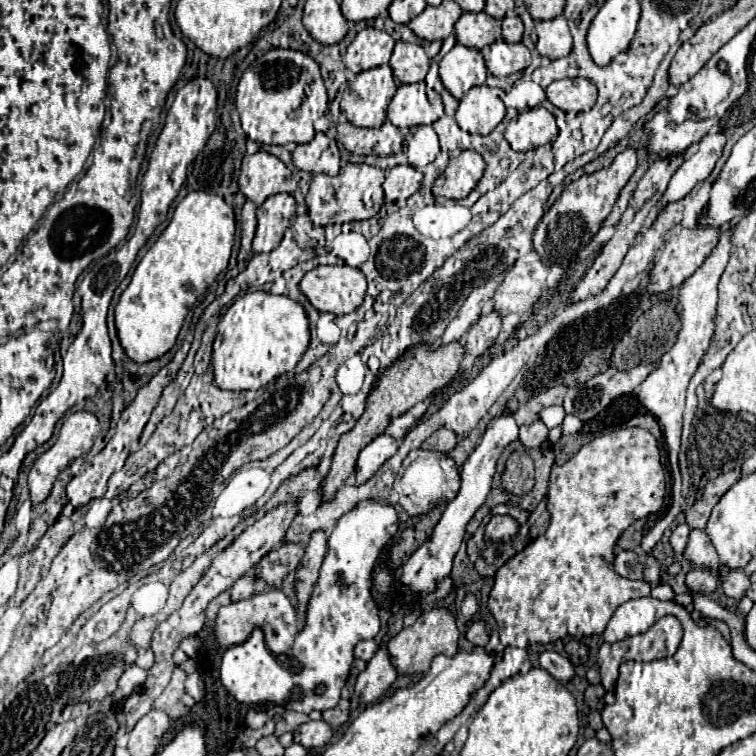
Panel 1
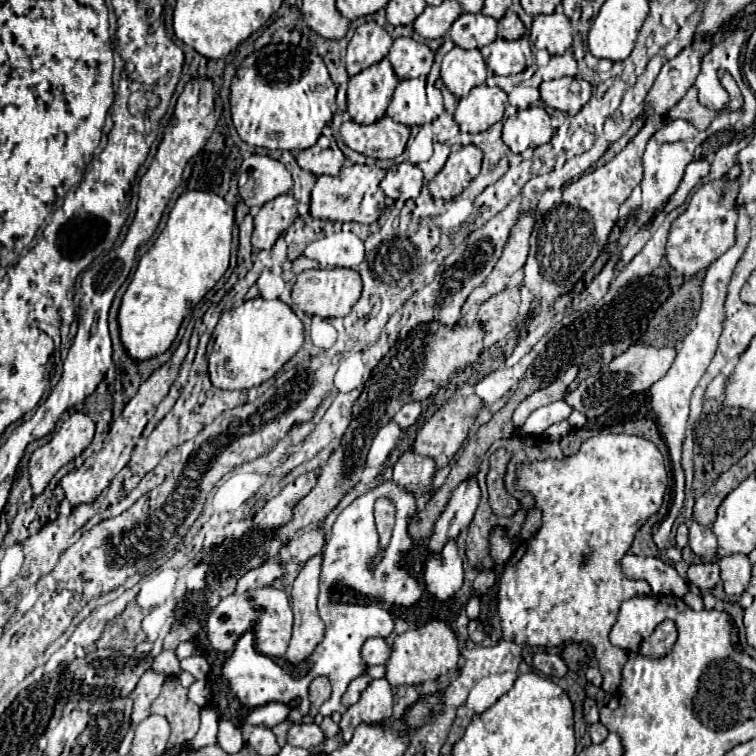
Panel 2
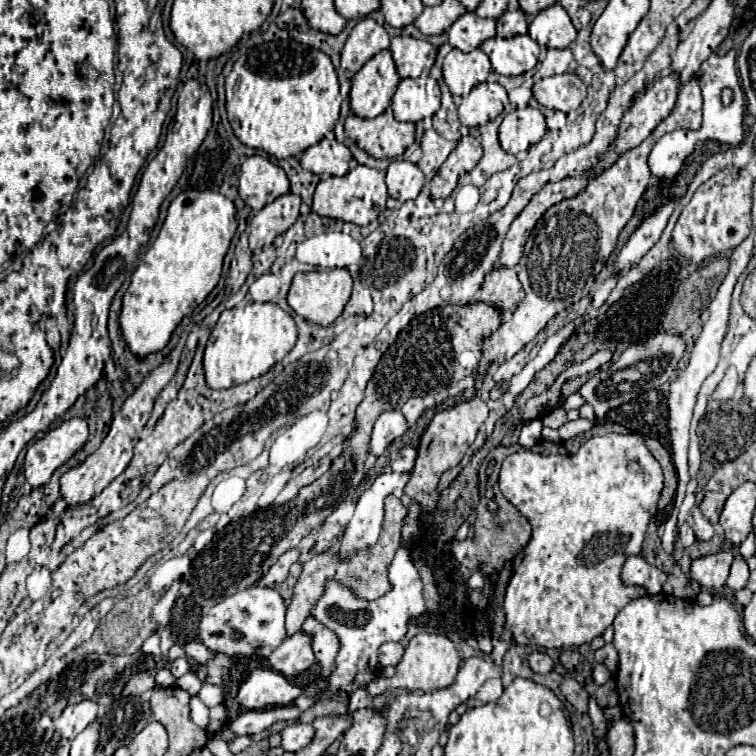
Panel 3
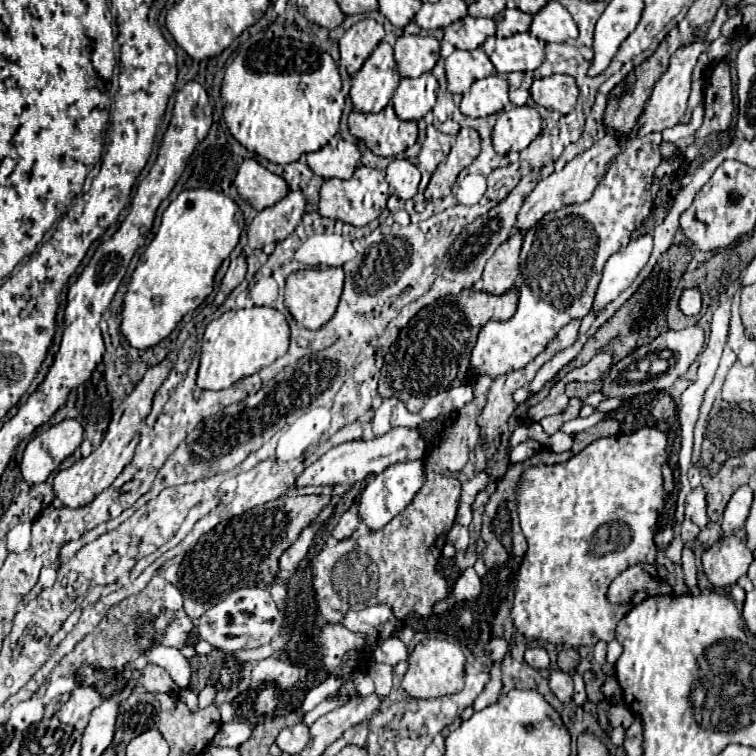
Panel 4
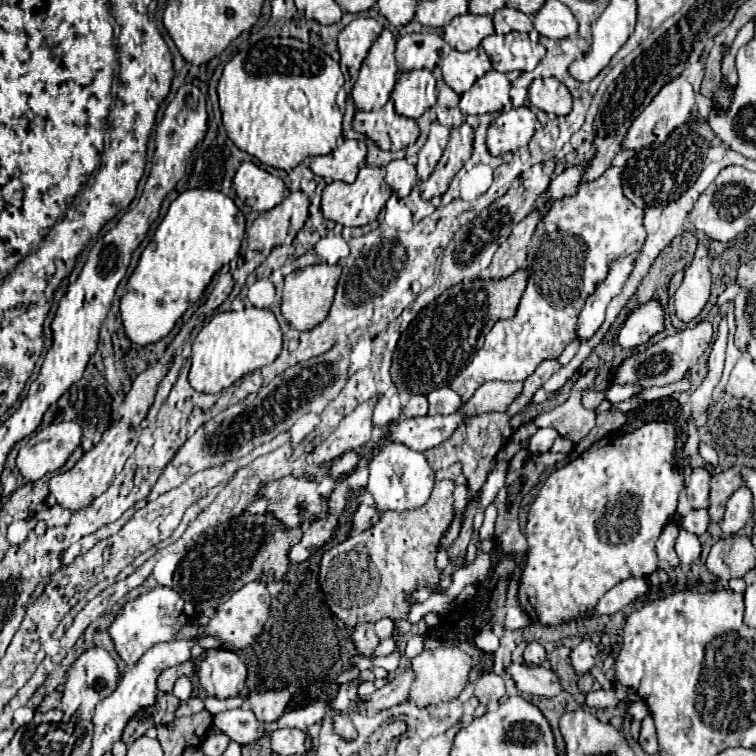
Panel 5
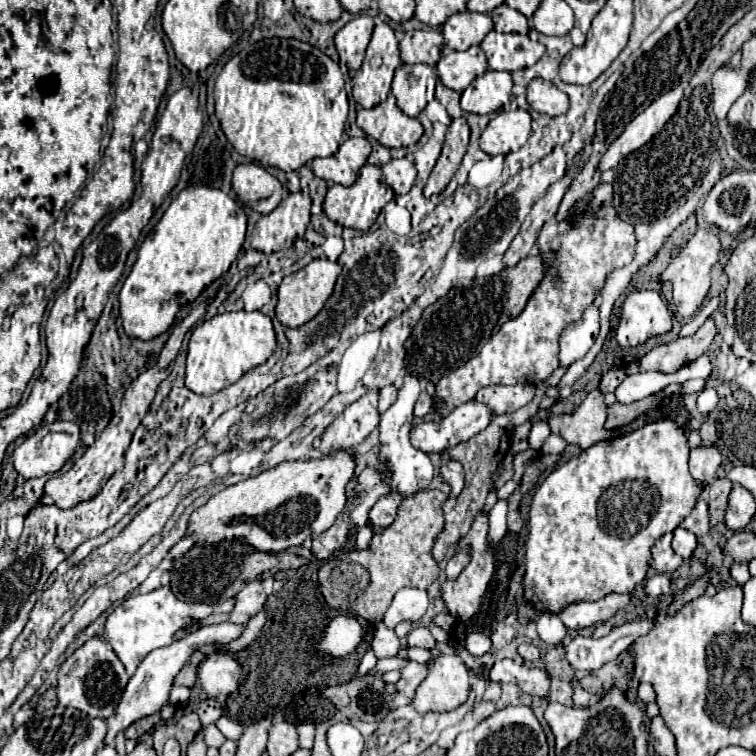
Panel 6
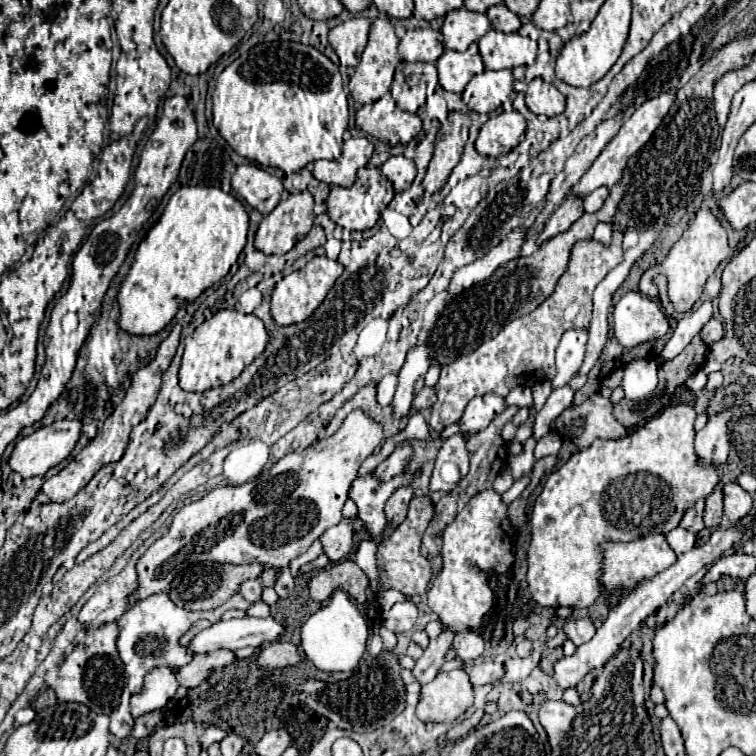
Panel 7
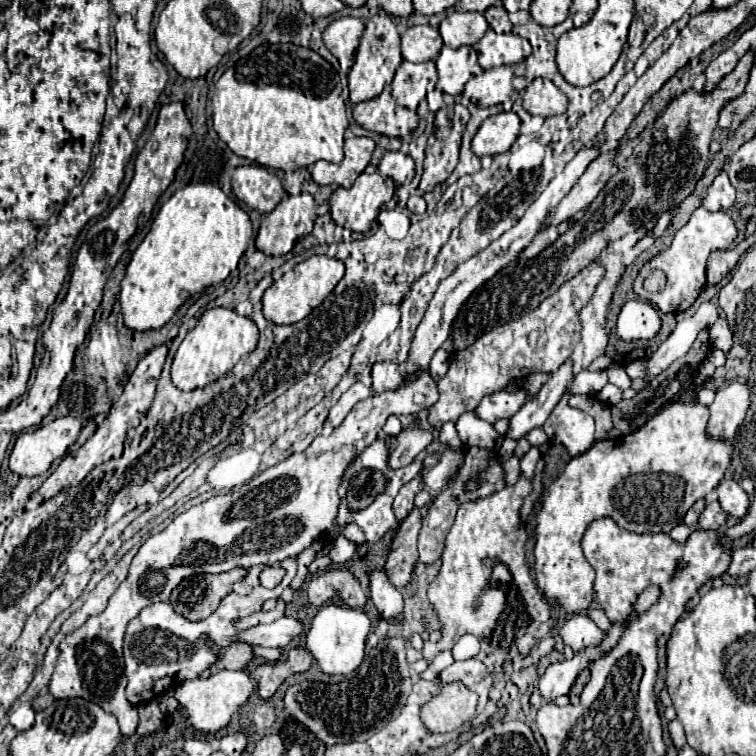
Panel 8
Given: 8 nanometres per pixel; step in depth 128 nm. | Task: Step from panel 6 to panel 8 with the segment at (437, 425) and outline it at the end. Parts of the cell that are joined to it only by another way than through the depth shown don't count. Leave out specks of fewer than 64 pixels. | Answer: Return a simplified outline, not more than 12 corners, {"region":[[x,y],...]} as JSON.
{"region":[[500,390],[476,406],[478,418],[494,424],[512,418],[526,400],[524,390]]}

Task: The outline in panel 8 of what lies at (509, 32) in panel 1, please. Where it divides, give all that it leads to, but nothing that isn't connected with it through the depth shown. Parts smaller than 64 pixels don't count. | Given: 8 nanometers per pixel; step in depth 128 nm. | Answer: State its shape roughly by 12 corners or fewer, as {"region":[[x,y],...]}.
{"region":[[500,2],[484,12],[494,32],[510,32],[512,22]]}

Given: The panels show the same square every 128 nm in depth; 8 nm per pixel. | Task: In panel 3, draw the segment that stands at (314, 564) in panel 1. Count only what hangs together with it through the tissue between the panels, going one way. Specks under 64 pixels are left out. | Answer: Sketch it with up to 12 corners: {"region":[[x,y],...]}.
{"region":[[298,630],[268,662],[284,676],[304,672],[314,662],[312,634]]}

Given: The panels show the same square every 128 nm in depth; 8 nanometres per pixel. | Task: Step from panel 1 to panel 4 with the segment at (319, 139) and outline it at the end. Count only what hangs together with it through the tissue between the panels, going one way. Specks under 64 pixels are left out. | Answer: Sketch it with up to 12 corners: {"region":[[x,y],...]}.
{"region":[[342,138],[308,154],[314,174],[348,180],[360,162],[356,144]]}

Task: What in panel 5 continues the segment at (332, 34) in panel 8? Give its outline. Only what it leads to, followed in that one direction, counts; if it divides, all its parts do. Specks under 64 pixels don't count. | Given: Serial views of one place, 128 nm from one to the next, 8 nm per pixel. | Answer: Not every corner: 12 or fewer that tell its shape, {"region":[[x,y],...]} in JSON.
{"region":[[376,18],[352,20],[338,38],[352,78],[380,36]]}

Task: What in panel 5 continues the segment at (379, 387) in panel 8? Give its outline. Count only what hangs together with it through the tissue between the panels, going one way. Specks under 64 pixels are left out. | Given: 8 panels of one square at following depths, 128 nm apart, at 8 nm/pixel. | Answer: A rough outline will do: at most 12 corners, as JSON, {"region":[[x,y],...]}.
{"region":[[398,394],[380,396],[374,426],[386,428],[402,414]]}

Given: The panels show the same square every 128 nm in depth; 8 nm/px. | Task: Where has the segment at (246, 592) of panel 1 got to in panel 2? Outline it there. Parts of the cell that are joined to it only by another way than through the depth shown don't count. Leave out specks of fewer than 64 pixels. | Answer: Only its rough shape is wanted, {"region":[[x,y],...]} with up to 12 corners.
{"region":[[276,560],[246,572],[236,586],[236,594],[262,588],[284,574]]}

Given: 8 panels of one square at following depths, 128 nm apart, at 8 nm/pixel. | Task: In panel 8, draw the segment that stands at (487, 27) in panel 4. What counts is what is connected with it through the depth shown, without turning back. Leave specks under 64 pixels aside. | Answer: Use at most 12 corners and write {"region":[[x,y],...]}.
{"region":[[452,12],[440,24],[448,48],[472,46],[488,30],[480,12]]}

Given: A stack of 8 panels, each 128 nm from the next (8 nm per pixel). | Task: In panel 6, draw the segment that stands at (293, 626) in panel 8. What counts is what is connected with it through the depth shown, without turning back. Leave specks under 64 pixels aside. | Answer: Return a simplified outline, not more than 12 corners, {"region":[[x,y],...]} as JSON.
{"region":[[222,622],[152,650],[104,722],[104,744],[160,712],[192,652],[228,644],[242,624]]}

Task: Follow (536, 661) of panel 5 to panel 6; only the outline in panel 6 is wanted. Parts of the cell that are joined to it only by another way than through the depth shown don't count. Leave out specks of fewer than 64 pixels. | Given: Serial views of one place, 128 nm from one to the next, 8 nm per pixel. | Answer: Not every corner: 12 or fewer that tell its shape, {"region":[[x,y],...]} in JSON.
{"region":[[520,644],[518,654],[526,662],[536,662],[540,650],[534,644]]}

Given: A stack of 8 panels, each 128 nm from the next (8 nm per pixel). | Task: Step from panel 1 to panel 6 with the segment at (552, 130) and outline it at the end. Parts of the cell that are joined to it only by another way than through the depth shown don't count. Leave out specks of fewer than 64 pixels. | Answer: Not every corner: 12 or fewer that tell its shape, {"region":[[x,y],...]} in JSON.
{"region":[[496,114],[480,138],[490,156],[516,152],[530,136],[530,114]]}

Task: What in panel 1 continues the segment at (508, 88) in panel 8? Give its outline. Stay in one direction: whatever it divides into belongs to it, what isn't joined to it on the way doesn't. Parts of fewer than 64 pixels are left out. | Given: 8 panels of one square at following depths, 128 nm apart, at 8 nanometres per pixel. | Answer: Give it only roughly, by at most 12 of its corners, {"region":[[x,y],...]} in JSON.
{"region":[[470,88],[456,112],[468,134],[490,134],[506,114],[500,88]]}

